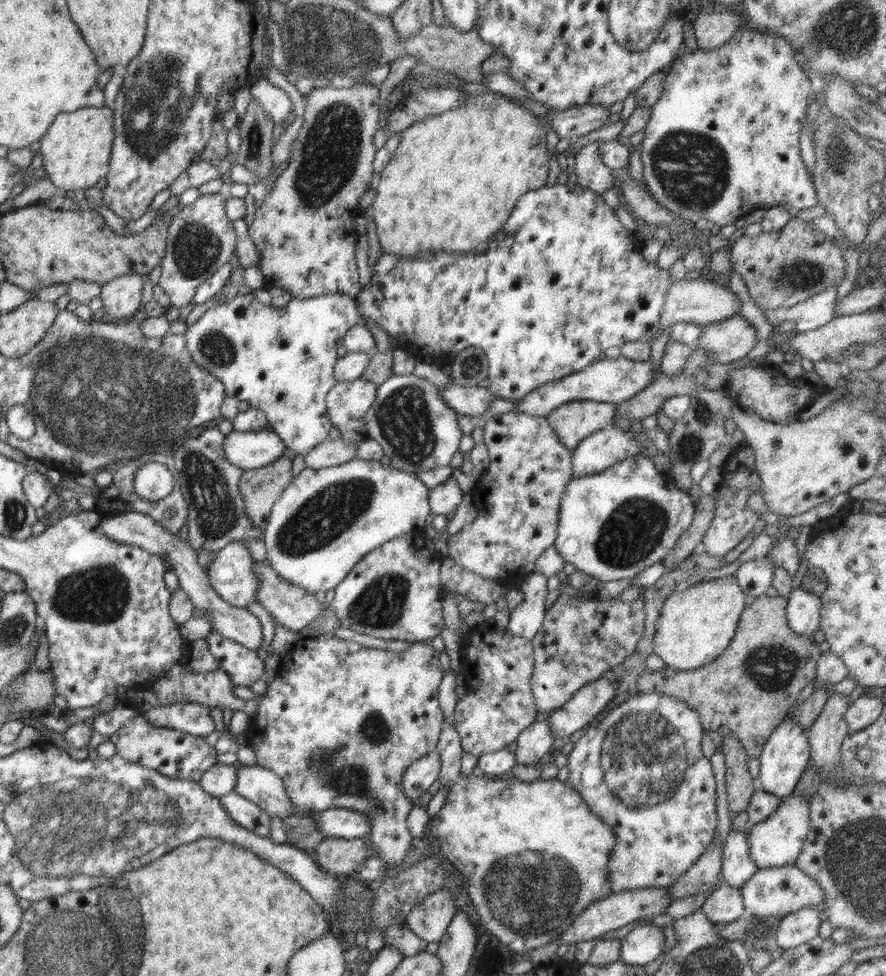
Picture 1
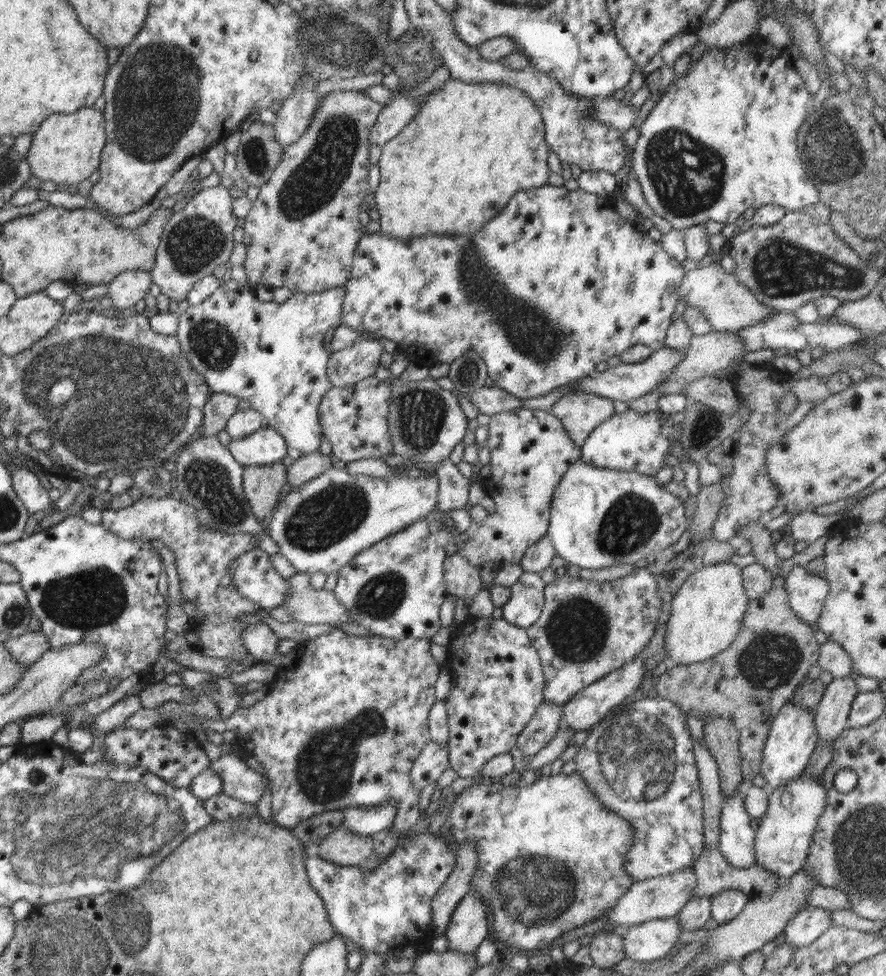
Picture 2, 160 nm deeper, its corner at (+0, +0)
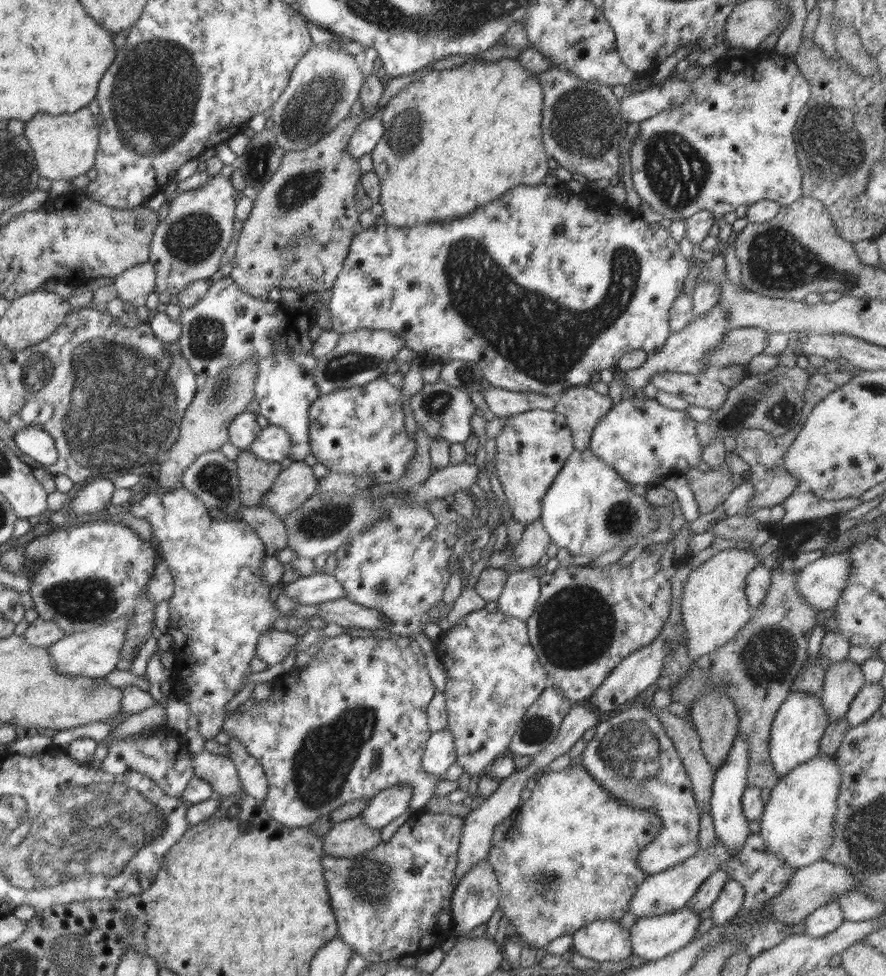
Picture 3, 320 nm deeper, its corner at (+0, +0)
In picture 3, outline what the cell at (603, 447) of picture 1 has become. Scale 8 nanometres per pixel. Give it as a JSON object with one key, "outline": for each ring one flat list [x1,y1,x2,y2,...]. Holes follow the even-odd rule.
{"outline":[[640,393,626,394,593,428,589,450,629,484,662,484,670,475,685,474,702,460,695,421,686,411,672,410]]}

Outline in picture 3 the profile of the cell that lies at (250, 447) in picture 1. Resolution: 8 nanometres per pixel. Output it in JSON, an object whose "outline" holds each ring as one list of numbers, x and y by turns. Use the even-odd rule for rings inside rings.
{"outline":[[269,424,261,429,248,452,262,460,280,463,290,458,290,436,282,427]]}

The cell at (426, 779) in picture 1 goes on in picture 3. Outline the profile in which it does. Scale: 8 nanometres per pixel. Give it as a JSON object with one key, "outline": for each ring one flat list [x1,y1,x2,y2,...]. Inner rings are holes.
{"outline":[[446,728,431,733,424,747,421,763,425,771,442,777,448,767,455,763,456,757,454,736]]}

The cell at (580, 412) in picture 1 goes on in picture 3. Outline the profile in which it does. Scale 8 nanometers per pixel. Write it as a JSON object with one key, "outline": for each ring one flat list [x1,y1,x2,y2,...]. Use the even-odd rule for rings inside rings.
{"outline":[[588,385,571,387,556,397,554,412,564,416,575,450,589,449,593,428,610,412,613,402]]}

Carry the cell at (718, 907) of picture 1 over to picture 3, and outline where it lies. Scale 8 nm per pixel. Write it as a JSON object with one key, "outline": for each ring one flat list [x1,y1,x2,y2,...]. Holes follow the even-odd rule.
{"outline":[[729,879,718,899,711,906,714,924,724,924,728,920,735,919,736,914,742,908,744,898,746,898,744,888,736,880]]}

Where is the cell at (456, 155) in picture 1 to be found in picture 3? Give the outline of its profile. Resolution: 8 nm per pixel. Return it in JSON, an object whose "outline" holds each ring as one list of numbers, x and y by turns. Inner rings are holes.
{"outline":[[501,59,497,61,466,61,452,68,439,71,426,71,421,77,414,79,406,88,397,92,384,107,381,121,384,127,384,136,372,149,373,171,378,176,381,186,379,203,383,208,383,217,388,225,397,227,411,227,415,224,432,223,441,220,456,220,466,216,479,206,488,204,491,200,502,196,504,192,518,185,536,186,544,182,548,175,549,155,546,154,542,142,542,107,543,90,537,81,535,73,527,71,516,59]]}

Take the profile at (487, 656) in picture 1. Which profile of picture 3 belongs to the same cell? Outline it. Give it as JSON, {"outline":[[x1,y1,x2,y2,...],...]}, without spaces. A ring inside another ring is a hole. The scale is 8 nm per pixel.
{"outline":[[481,608,466,614,452,628,440,633,434,648,447,676,443,695,446,697,448,713,447,729,454,736,457,750,455,763,465,770,465,776,482,775,484,768,509,748,511,736,516,732,518,723,546,688,546,671,530,644,527,624,502,611,488,612]]}

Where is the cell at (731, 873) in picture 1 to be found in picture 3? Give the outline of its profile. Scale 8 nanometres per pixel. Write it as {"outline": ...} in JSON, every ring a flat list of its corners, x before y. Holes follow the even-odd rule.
{"outline":[[739,732,738,736,733,740,727,759,715,771,711,786,712,794,709,813,715,826,717,838,729,848,730,858,738,856,738,852,745,845,746,838,752,834,748,829,749,821,742,810,742,795,747,787,748,749,747,740]]}

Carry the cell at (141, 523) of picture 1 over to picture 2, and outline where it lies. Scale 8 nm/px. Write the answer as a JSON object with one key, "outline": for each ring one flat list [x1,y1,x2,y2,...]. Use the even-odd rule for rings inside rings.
{"outline":[[266,623,243,625,241,637,246,652,254,656,254,661,257,663,276,661,280,639]]}

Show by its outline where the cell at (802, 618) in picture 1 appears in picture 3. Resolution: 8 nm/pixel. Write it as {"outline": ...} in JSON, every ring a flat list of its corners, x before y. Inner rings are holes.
{"outline":[[846,551,809,563,797,572,797,589,818,612,834,609,850,574,851,560]]}

